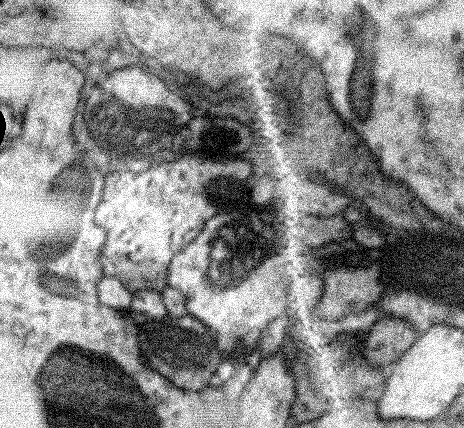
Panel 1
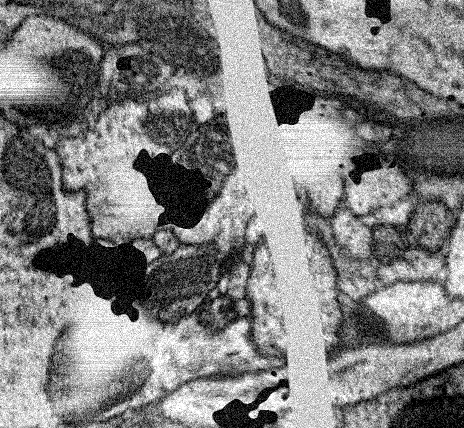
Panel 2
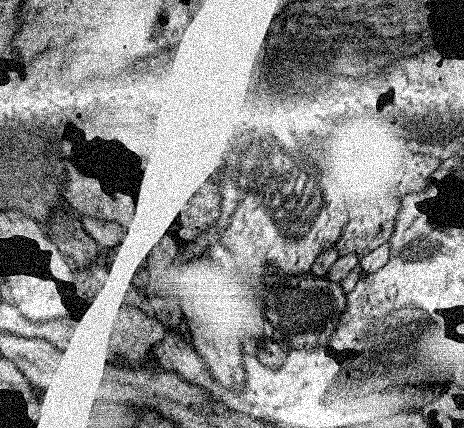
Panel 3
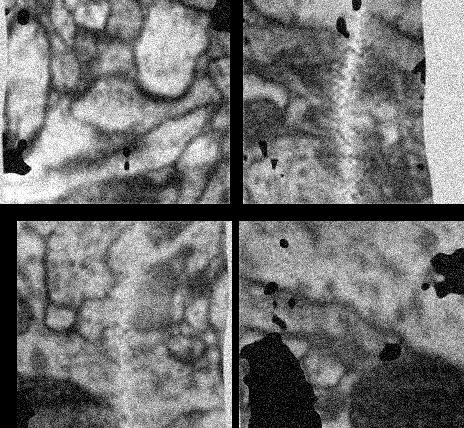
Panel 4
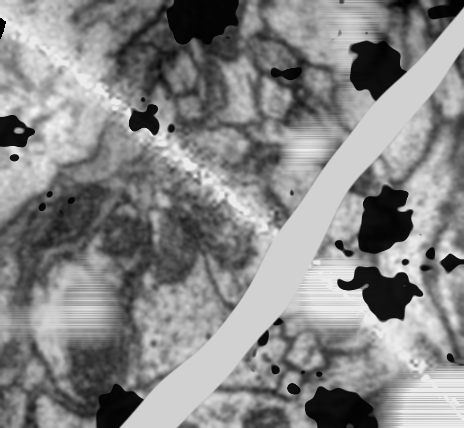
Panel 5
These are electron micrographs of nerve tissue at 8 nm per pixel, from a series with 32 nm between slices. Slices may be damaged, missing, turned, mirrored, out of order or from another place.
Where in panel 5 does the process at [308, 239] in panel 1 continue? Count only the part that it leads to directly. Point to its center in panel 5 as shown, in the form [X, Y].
[192, 105]

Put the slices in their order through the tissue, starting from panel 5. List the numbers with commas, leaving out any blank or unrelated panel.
5, 4, 3, 2, 1

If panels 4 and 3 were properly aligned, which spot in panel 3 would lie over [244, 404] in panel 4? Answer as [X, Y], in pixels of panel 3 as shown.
[239, 188]

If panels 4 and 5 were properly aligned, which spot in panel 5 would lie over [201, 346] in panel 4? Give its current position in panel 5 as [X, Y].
[367, 257]

